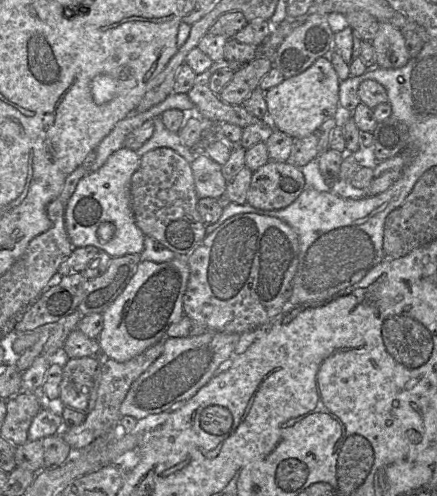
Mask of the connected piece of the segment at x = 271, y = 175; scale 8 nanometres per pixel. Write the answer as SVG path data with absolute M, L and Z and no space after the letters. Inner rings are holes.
M269 160L253 172L247 192L247 203L262 210L288 207L302 193L304 175L292 162Z

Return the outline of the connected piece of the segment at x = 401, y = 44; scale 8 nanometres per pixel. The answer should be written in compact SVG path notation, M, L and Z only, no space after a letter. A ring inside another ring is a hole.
M381 22L371 42L376 54L377 65L381 68L401 68L411 58L402 32L390 23Z

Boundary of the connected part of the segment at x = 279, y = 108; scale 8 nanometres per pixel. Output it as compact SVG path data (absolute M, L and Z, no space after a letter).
M329 55L320 57L304 72L286 78L264 93L268 120L274 129L286 133L294 140L314 134L326 120L341 114L339 86L340 80Z

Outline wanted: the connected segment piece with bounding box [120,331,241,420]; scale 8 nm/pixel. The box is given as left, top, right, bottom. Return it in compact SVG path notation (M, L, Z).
M206 331L193 337L172 337L164 341L162 354L142 373L131 385L120 407L123 416L131 416L136 420L164 411L173 410L192 398L200 388L207 384L232 358L236 357L235 348L241 334L229 334L216 331Z

